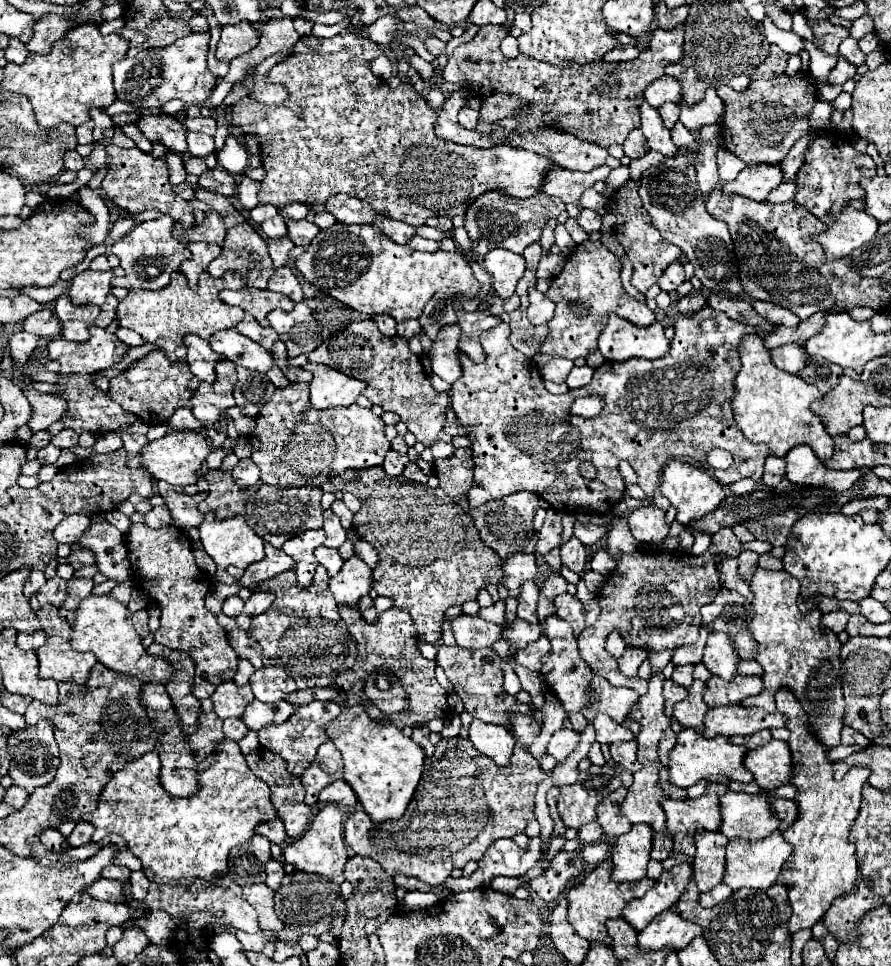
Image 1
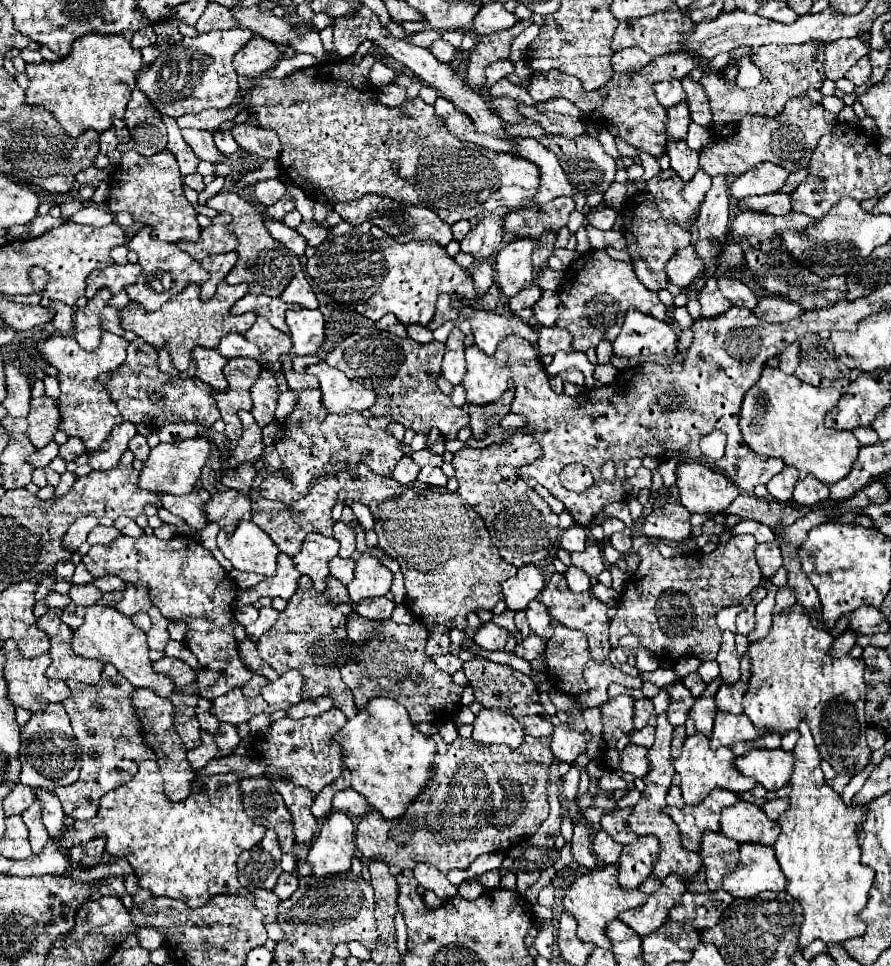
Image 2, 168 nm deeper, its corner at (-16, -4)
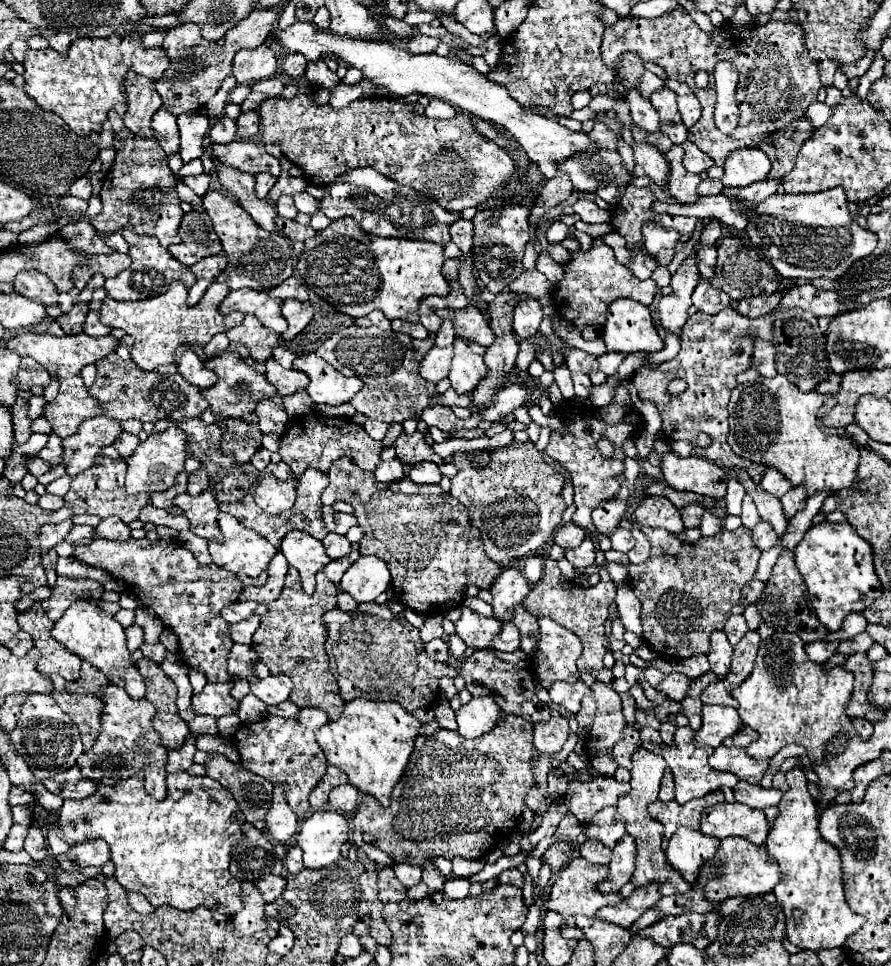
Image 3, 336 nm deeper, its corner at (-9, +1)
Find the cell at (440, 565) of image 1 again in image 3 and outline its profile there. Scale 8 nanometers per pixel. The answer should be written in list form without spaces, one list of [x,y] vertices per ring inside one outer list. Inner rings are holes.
[[[337,460],[327,472],[329,486],[325,488],[321,500],[323,504],[333,504],[337,500],[343,500],[353,506],[353,512],[357,516],[357,524],[363,528],[363,538],[359,542],[359,552],[379,556],[385,560],[391,572],[391,590],[395,594],[395,600],[423,616],[431,614],[443,614],[447,610],[459,608],[459,604],[465,600],[465,588],[473,582],[479,588],[491,588],[493,580],[501,574],[501,566],[493,562],[481,542],[481,534],[473,524],[469,524],[469,514],[465,512],[465,506],[455,500],[449,492],[443,492],[439,484],[415,484],[409,478],[401,478],[393,484],[381,484],[375,480],[373,472],[357,468],[353,460]]]

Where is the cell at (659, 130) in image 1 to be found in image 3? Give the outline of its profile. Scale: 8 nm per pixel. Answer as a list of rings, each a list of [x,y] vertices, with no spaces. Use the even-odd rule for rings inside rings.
[[[671,146],[671,150],[665,154],[665,158],[671,162],[671,180],[669,180],[669,194],[681,202],[681,204],[691,204],[699,198],[697,186],[701,182],[701,176],[691,174],[683,166],[683,148],[681,146]]]

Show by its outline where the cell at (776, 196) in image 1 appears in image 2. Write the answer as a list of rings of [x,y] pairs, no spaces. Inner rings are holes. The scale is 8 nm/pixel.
[[[788,193],[746,197],[744,201],[736,203],[736,209],[752,209],[752,211],[764,211],[772,215],[788,215],[792,211],[792,197]]]

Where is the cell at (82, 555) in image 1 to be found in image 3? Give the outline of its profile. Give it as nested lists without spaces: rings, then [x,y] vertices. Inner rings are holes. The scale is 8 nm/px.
[[[91,540],[89,544],[77,546],[73,550],[73,558],[89,566],[103,568],[105,572],[123,580],[137,600],[151,608],[161,622],[175,632],[181,660],[189,668],[203,672],[209,682],[229,680],[227,656],[233,642],[229,640],[229,624],[219,616],[219,612],[233,604],[239,598],[239,592],[245,588],[237,576],[217,568],[215,564],[199,564],[185,546],[173,540]]]

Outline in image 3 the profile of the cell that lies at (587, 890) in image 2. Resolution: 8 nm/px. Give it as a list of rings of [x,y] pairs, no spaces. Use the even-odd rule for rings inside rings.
[[[573,858],[563,870],[559,870],[555,882],[553,882],[553,888],[551,888],[551,894],[549,894],[549,900],[547,900],[547,910],[553,910],[557,914],[563,916],[563,924],[561,924],[561,934],[565,938],[575,938],[575,940],[581,940],[581,930],[573,924],[575,916],[577,914],[583,914],[587,918],[593,918],[595,912],[601,908],[601,906],[609,906],[609,904],[617,904],[621,902],[623,898],[619,894],[601,894],[595,890],[595,884],[601,882],[605,876],[607,876],[607,866],[595,866],[595,864],[589,864],[587,860],[583,858]]]

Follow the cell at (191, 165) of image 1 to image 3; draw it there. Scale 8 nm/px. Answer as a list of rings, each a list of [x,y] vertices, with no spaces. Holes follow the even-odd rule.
[[[161,108],[157,110],[157,114],[153,114],[153,120],[151,120],[151,128],[157,130],[157,140],[159,140],[159,146],[171,154],[171,152],[179,152],[179,130],[177,130],[177,118]]]

